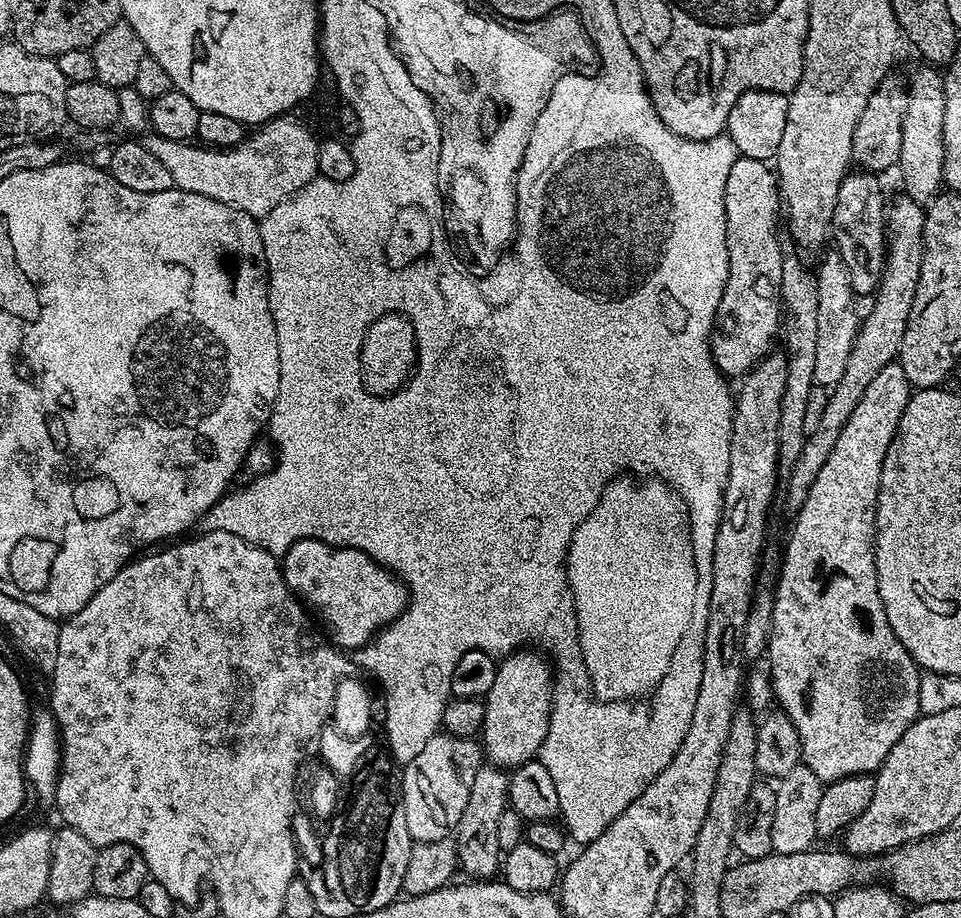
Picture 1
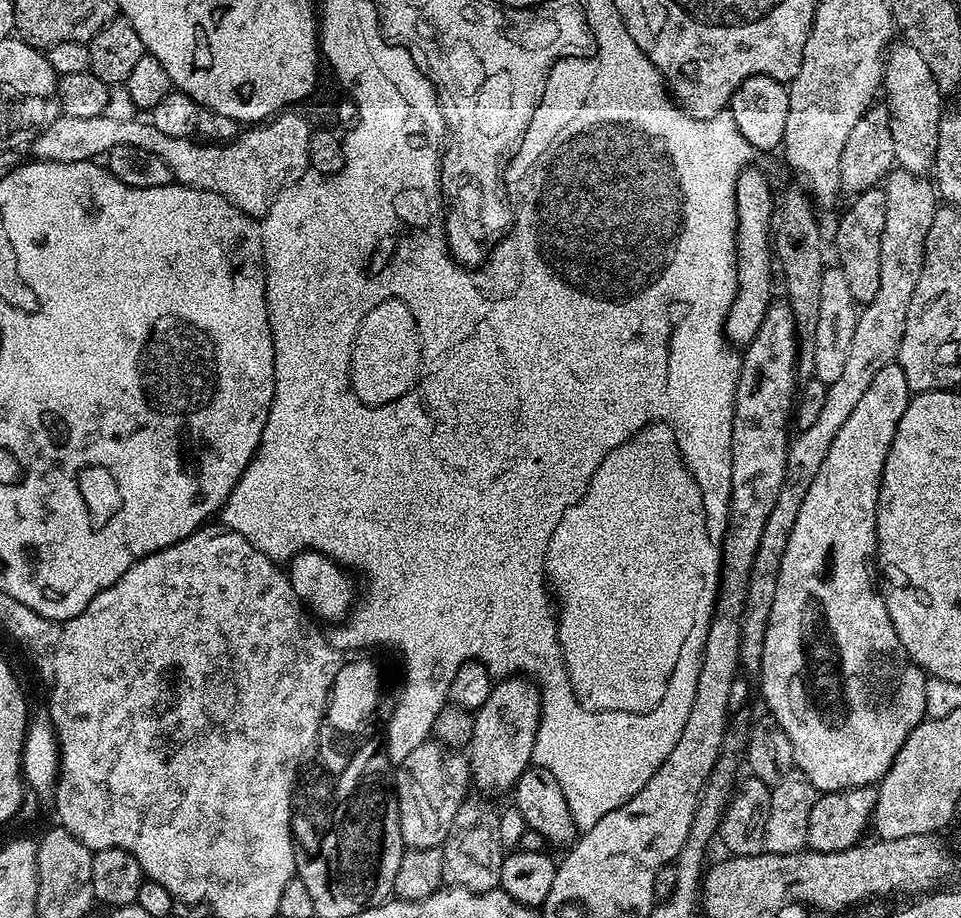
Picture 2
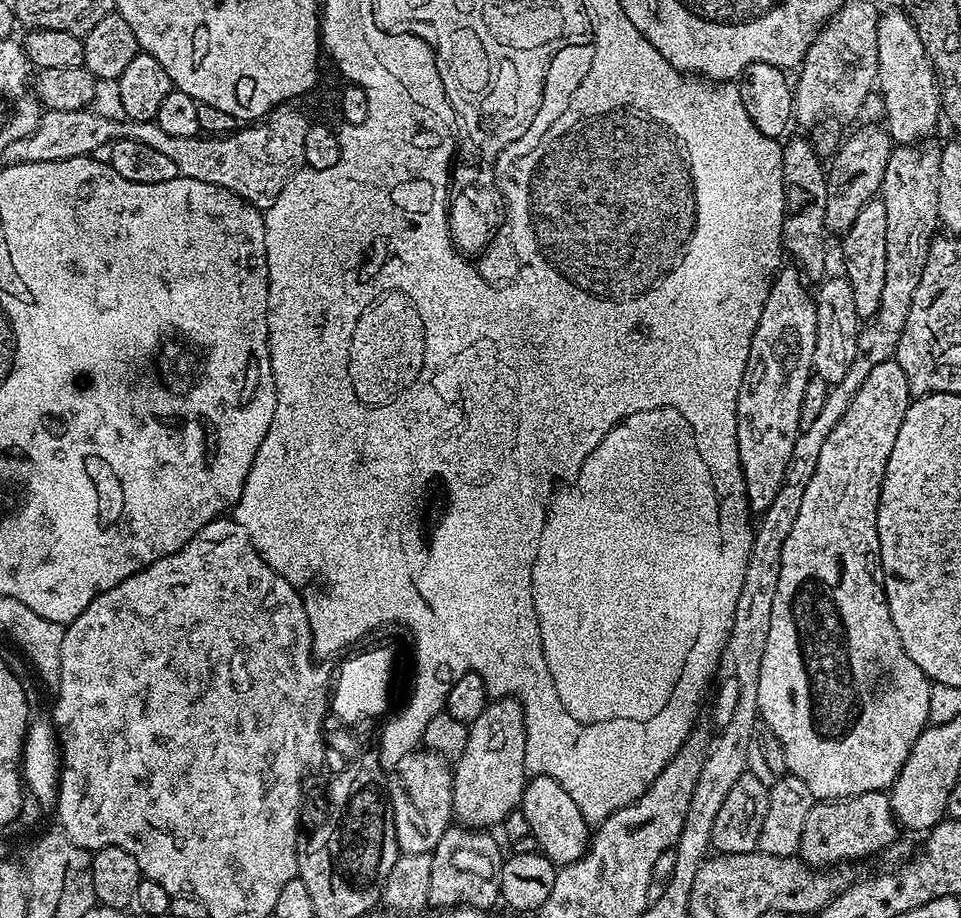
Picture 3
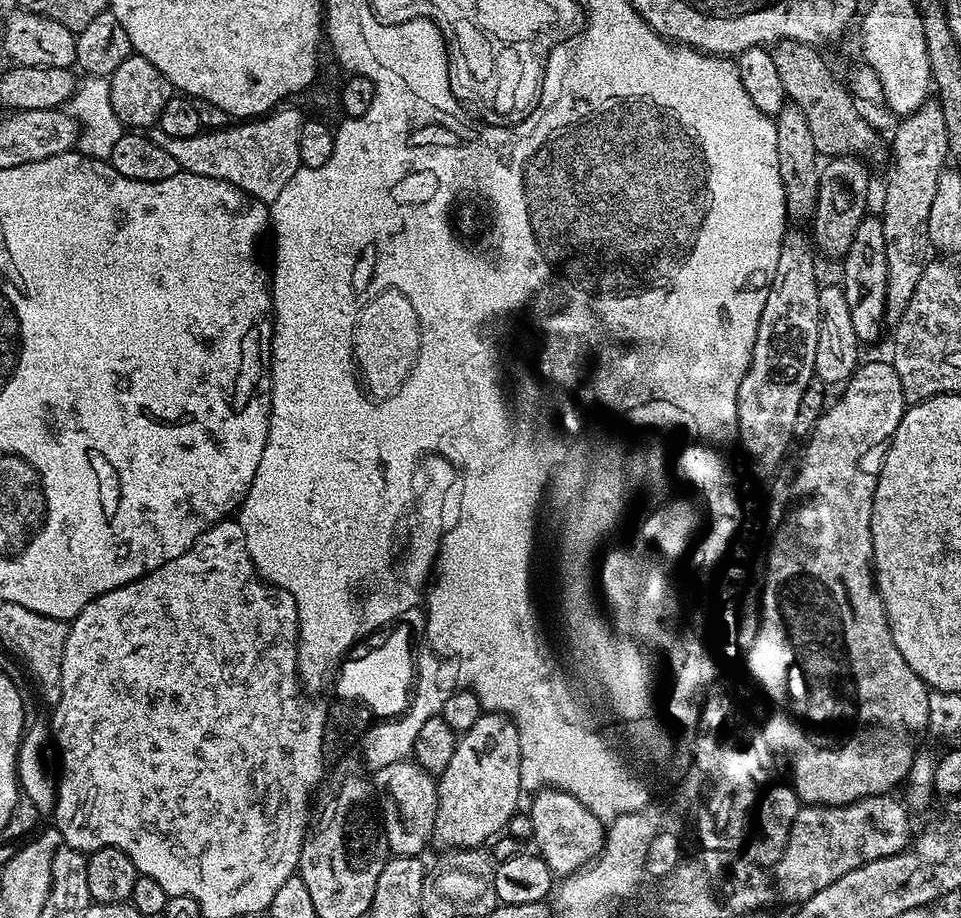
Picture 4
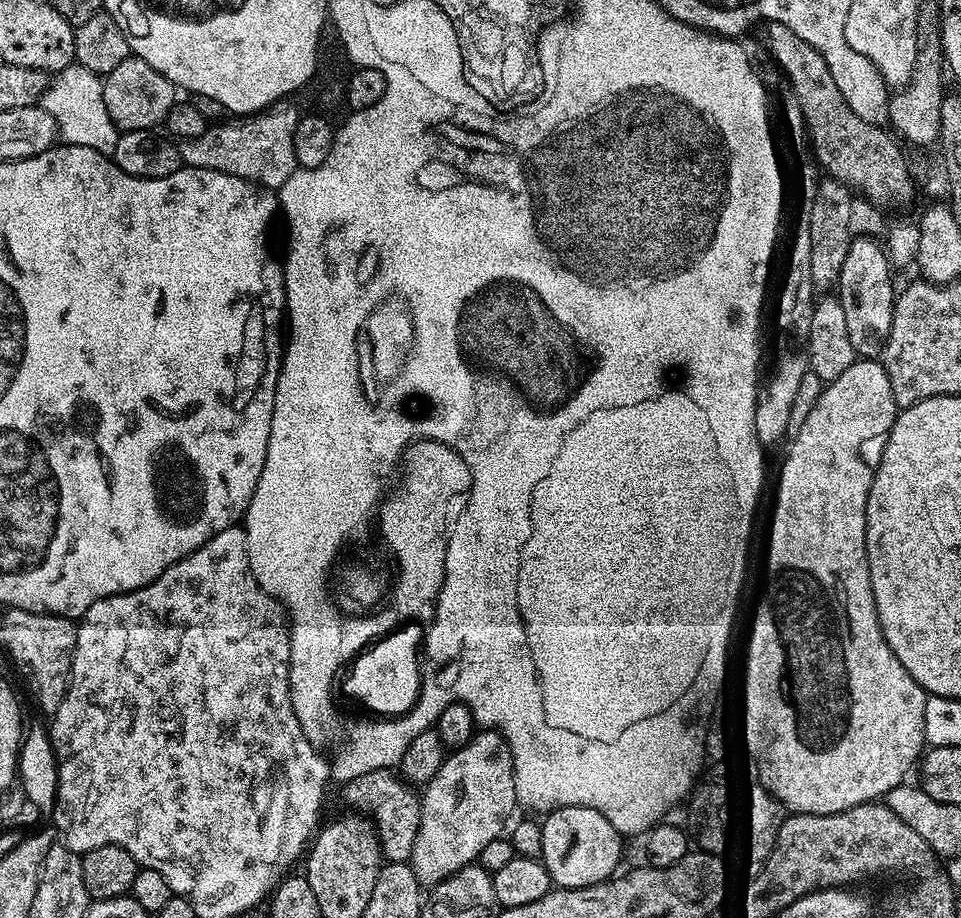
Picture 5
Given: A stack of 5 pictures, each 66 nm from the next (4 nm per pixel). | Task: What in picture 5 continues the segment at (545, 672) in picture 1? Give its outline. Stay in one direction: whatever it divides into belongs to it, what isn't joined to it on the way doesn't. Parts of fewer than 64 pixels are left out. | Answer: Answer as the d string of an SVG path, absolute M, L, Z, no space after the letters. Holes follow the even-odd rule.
M495 730L477 731L461 748L445 755L444 765L440 767L438 774L434 774L434 778L430 778L428 784L423 785L419 797L420 825L414 838L410 863L421 885L431 886L444 880L451 872L473 863L482 848L505 831L504 819L515 803L512 755L508 743Z

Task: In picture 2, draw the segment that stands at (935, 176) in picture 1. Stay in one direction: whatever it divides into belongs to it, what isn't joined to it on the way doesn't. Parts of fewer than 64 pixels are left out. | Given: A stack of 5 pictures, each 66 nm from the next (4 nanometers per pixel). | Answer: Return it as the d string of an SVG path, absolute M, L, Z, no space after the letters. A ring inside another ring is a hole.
M910 46L893 47L884 62L883 95L888 95L886 107L890 118L890 134L894 134L896 164L913 176L931 173L938 150L938 126L942 115L942 94L926 66L922 54Z

